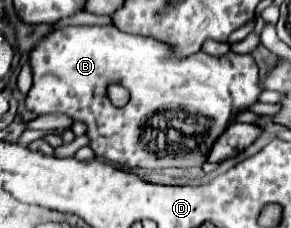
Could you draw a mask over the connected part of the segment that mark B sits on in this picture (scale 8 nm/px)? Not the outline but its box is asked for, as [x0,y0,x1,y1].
[25,26,259,168]

